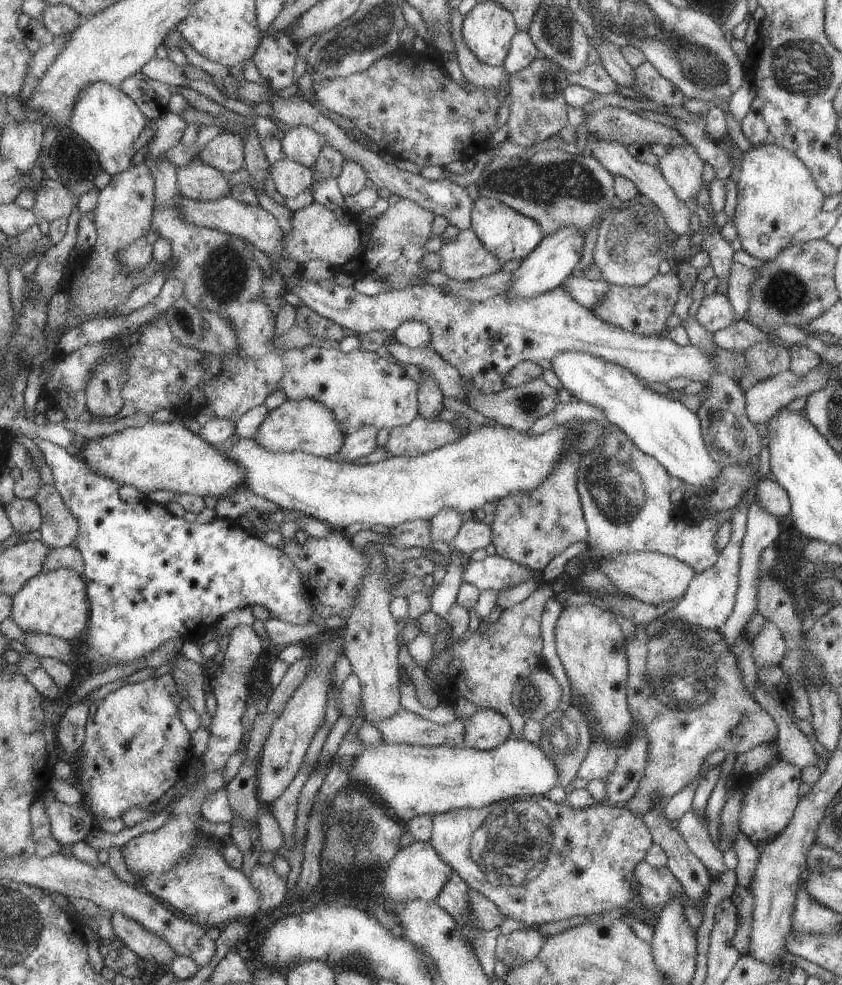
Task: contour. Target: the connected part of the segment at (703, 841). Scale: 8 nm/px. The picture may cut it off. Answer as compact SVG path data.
M691 809L686 810L677 820L677 830L687 848L701 861L712 880L717 880L725 871L722 853L715 848L707 834L706 825L701 825Z

